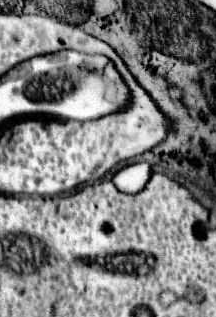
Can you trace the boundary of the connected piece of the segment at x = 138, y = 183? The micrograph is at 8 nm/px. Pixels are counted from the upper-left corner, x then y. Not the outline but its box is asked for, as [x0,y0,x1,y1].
[111,163,151,195]

